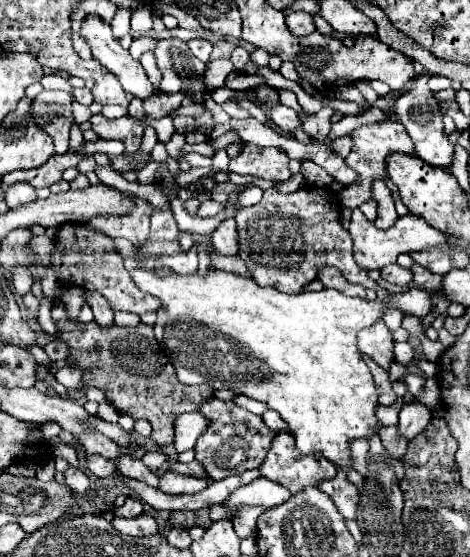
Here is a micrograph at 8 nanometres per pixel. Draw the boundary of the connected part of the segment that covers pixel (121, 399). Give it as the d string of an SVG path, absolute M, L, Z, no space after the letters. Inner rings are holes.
M63 303L53 307L53 321L61 329L61 339L71 347L71 361L83 369L83 381L87 385L105 391L107 401L133 419L145 419L153 425L151 439L157 445L173 443L173 421L177 415L197 411L201 403L211 397L207 385L187 387L175 379L175 369L167 355L161 351L153 327L139 323L137 327L101 327L69 321ZM85 331L85 333L83 333Z

